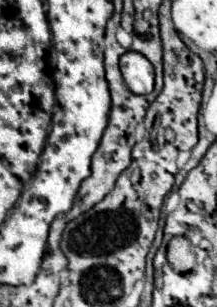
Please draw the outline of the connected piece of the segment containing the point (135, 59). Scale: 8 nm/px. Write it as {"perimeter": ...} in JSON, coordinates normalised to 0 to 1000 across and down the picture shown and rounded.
{"perimeter":[[[585,166],[558,186],[548,212],[558,212],[558,238],[567,238],[576,270],[613,303],[659,309],[659,303],[705,296],[714,231],[705,231],[705,212],[677,186],[659,186],[650,173],[622,173],[622,166]]]}

